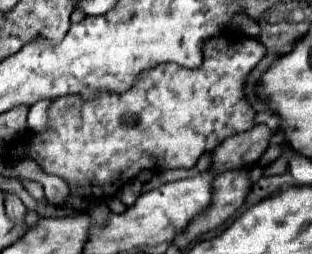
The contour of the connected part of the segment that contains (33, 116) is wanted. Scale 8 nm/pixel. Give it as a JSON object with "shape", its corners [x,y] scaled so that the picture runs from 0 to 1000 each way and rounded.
{"shape":[[[122,398],[115,413],[96,421],[90,437],[90,508],[109,508],[109,516],[141,516],[147,508],[147,437],[160,421],[167,398]]]}

